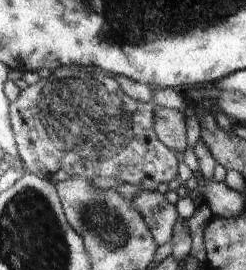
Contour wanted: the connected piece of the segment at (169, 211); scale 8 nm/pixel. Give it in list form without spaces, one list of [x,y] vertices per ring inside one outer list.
[[[141,188],[132,199],[132,207],[143,215],[154,233],[155,242],[164,245],[171,241],[175,233],[175,225],[180,223],[176,205],[166,200],[166,196],[157,189]]]

